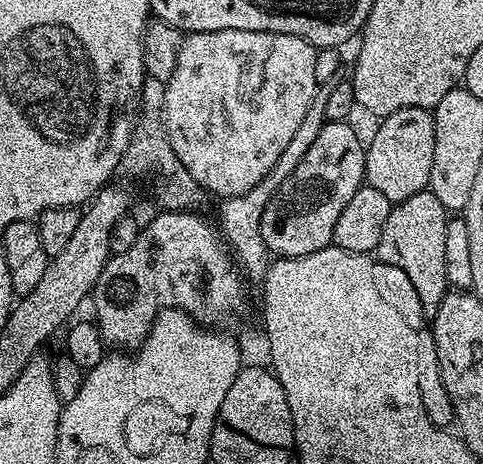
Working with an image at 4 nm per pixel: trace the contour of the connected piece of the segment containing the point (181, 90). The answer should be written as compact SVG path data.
M210 31L209 33L189 33L181 40L178 51L178 63L172 72L172 78L166 83L166 101L170 106L170 116L166 121L166 145L178 155L182 167L190 171L190 175L209 194L217 193L217 198L237 197L258 184L266 174L278 163L282 151L290 143L290 139L302 124L306 111L310 111L311 99L317 88L314 79L314 59L316 50L306 39L298 39L285 33L267 33L266 31Z

